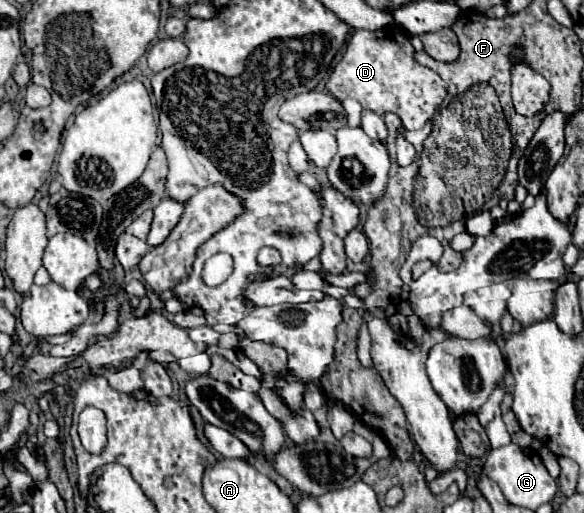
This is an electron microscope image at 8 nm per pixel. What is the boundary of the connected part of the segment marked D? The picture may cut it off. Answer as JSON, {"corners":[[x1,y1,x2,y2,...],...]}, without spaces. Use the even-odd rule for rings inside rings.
{"corners":[[399,24,375,32,353,30,349,34,345,54,335,64,325,86,341,102,345,98,355,98,365,110,379,116,393,112,401,118,403,128,419,130,443,104,447,86,437,72,421,66,413,54,415,50,409,42,409,34]]}

